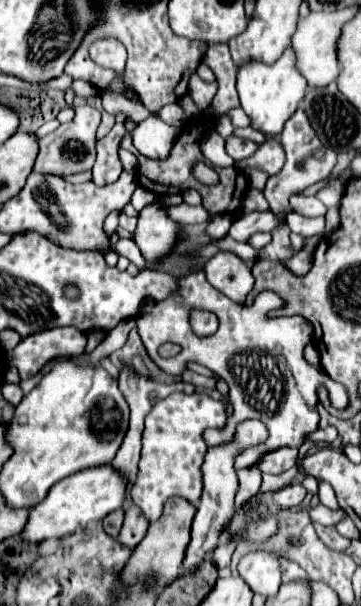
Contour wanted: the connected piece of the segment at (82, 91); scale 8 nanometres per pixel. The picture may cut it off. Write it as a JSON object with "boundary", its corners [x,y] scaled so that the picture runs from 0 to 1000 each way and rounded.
{"boundary":[[[227,130],[205,132],[197,144],[213,158],[233,162],[255,160],[269,153],[263,142],[255,142],[255,139]]]}

